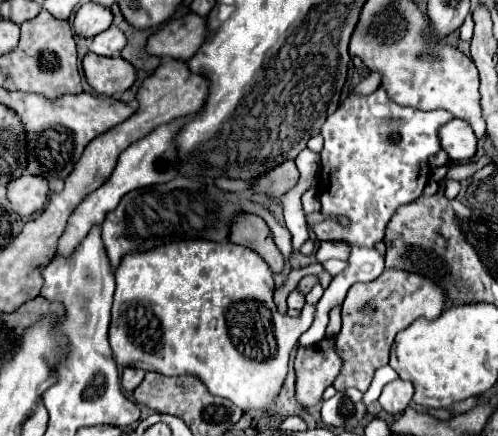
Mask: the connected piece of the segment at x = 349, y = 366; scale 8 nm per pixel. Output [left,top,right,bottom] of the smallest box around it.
[332,269,444,393]

